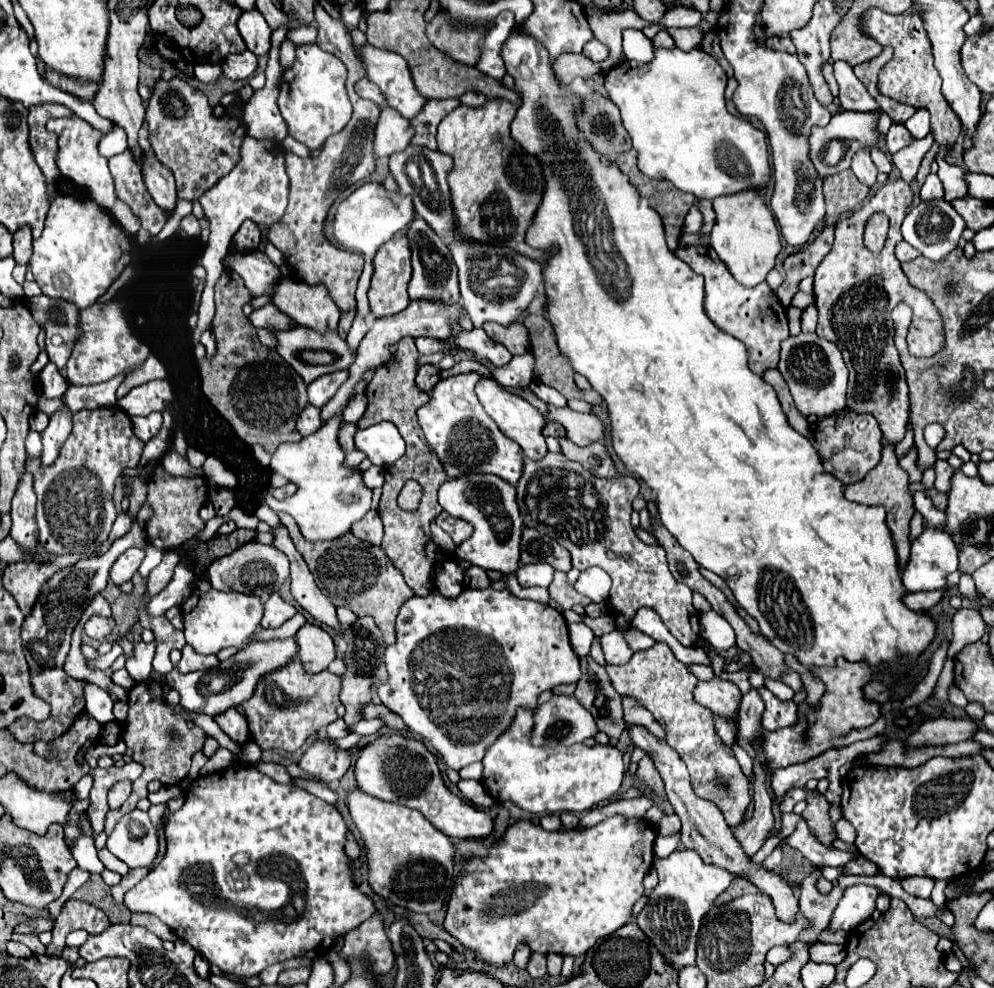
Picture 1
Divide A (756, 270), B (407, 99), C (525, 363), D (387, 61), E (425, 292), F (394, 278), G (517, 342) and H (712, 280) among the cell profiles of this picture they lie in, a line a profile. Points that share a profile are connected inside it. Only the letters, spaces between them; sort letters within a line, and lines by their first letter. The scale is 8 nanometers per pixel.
A
B D
C
E
F
G
H

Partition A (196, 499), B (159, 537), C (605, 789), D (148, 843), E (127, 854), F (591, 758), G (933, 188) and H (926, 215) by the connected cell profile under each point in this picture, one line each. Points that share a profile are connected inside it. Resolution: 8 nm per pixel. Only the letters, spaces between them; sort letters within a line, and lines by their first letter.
A B
C F
D E
G
H

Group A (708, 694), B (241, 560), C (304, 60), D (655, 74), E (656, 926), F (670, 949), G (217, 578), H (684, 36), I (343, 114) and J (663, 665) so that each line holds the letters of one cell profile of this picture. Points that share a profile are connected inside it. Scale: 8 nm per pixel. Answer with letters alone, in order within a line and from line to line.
A
B G
C I
D
E F
H
J

